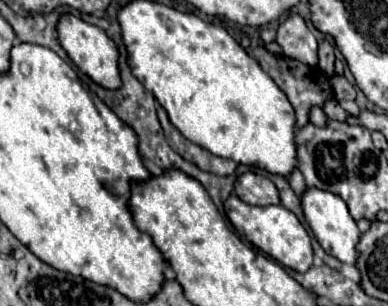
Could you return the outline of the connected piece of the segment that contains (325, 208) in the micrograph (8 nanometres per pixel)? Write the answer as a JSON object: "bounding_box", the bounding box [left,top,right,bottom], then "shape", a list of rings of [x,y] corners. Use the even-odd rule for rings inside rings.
{"bounding_box":[300,187,360,265],"shape":[[[308,187],[306,193],[300,197],[300,201],[302,201],[304,217],[310,225],[310,229],[314,231],[318,243],[322,245],[322,249],[342,263],[356,265],[358,255],[360,255],[358,249],[356,249],[356,245],[360,241],[360,231],[358,231],[358,225],[348,211],[348,205],[338,195],[334,195],[330,191],[320,191],[320,189],[314,189],[314,187]]]}

